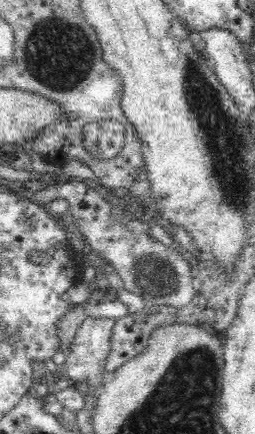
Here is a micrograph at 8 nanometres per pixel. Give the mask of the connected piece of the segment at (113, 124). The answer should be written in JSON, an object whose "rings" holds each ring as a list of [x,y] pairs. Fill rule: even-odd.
{"rings":[[[115,119],[89,121],[82,132],[83,145],[99,160],[111,160],[124,149],[125,125]]]}

